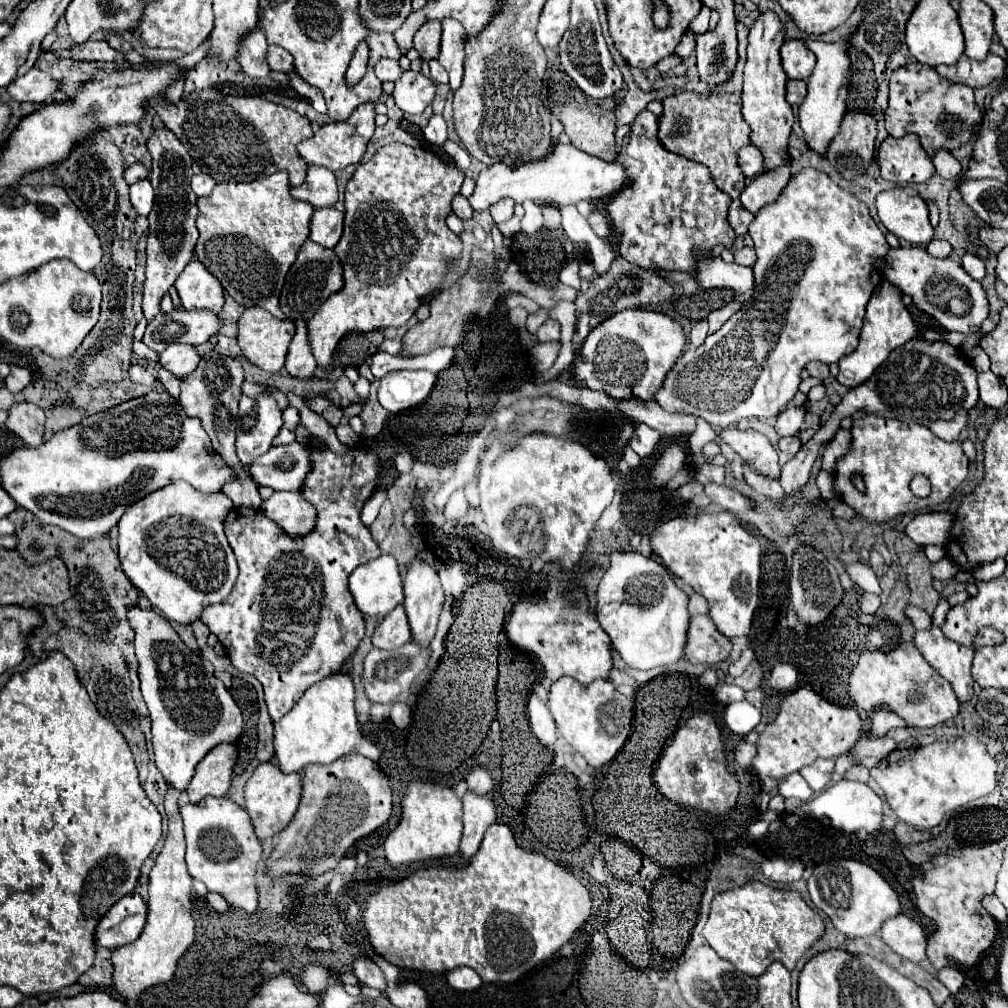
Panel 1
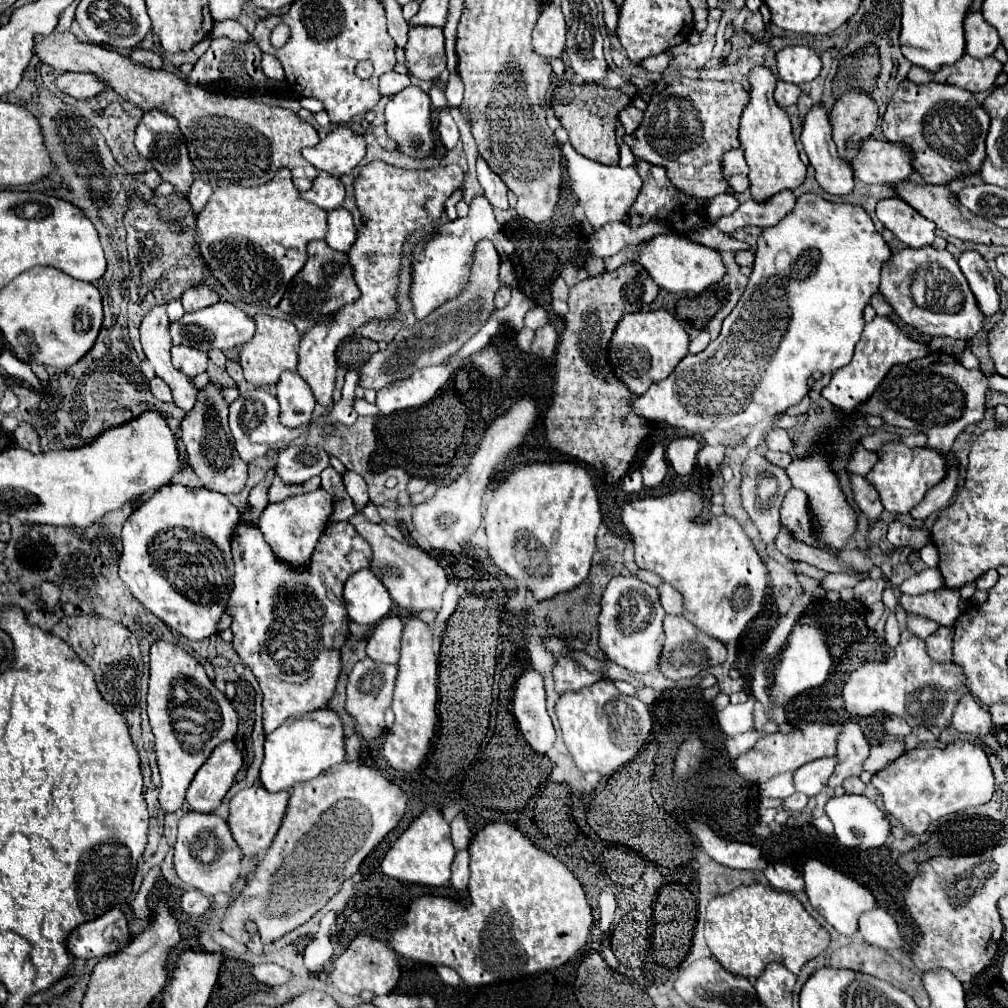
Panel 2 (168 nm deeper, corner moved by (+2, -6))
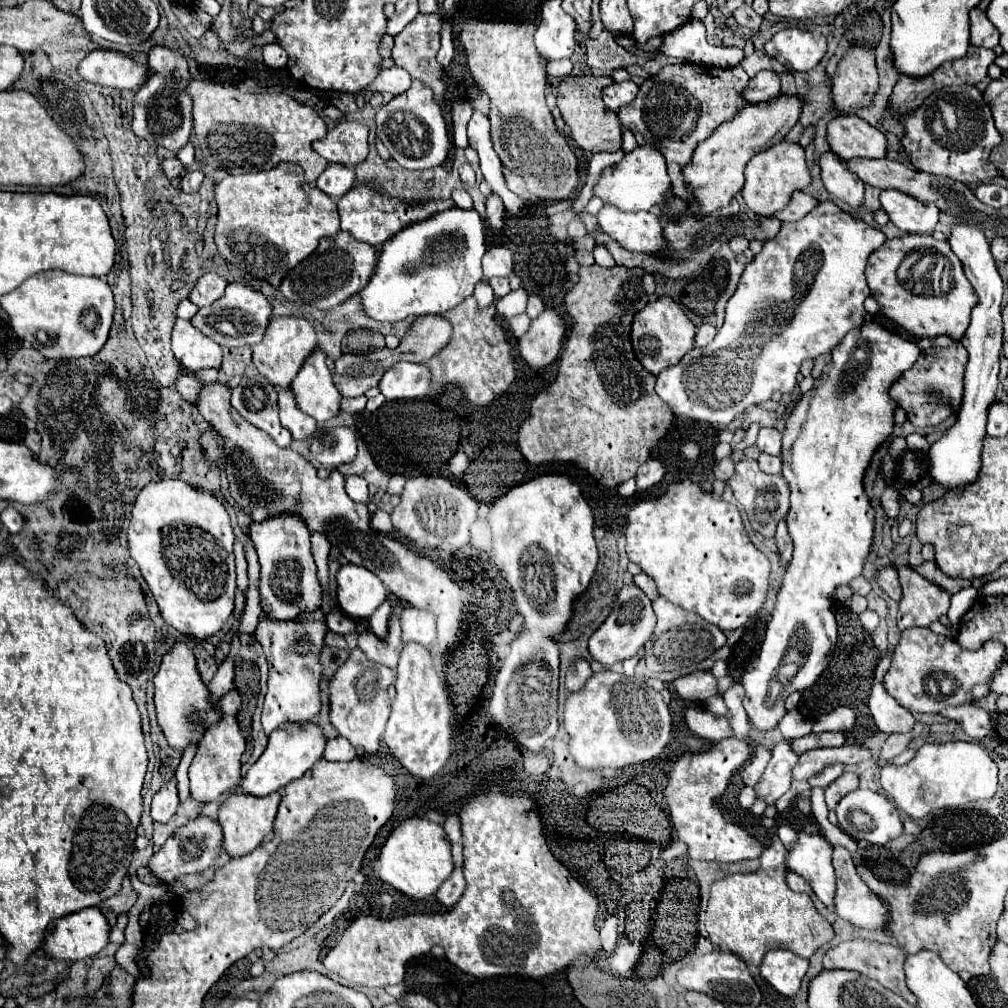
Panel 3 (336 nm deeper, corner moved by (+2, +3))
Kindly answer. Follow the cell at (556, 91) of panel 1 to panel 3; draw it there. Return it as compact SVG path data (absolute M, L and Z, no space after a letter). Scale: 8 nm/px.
M566 77L558 87L558 109L570 127L572 139L584 151L598 153L598 151L618 151L622 149L622 129L618 115L608 111L602 101L602 87L612 83L610 77Z

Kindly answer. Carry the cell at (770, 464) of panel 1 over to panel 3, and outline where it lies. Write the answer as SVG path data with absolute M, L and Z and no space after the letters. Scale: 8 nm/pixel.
M740 461L736 465L734 477L730 479L730 487L732 487L736 501L744 507L752 529L756 533L760 533L762 537L768 537L768 539L774 537L778 521L784 519L786 513L788 513L790 489L786 487L786 479L782 479L782 475L762 473L760 467L758 467L758 461Z

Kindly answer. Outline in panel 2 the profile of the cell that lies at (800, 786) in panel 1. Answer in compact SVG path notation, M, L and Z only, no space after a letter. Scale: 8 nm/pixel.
M792 772L778 774L778 776L774 776L774 780L770 780L762 786L762 796L770 796L770 798L778 798L778 800L792 796L794 792L796 790L794 790L794 782L792 782Z

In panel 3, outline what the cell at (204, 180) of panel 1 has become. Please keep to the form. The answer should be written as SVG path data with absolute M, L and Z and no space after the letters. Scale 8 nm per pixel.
M190 171L186 173L182 179L180 179L180 189L186 191L186 193L196 193L200 183L204 179L204 173L202 171Z

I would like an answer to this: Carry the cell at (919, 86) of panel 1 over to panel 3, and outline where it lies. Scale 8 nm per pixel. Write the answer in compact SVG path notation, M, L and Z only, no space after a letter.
M966 85L966 87L946 87L942 91L936 91L934 95L930 95L926 99L926 103L922 103L922 107L914 115L906 115L906 119L902 119L902 123L906 127L906 139L902 139L902 145L904 145L912 165L918 171L950 177L950 179L956 179L966 185L986 183L986 181L1002 175L988 159L990 151L1000 143L1000 133L994 127L994 119L992 119L988 103L984 101L982 93L976 87Z

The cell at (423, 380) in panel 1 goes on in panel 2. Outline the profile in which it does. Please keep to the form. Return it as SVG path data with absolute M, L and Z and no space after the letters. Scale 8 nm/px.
M460 364L422 368L416 370L410 378L398 380L398 384L390 384L378 390L376 406L380 408L380 414L392 414L398 410L424 406L446 384L452 372L458 370L458 366Z

